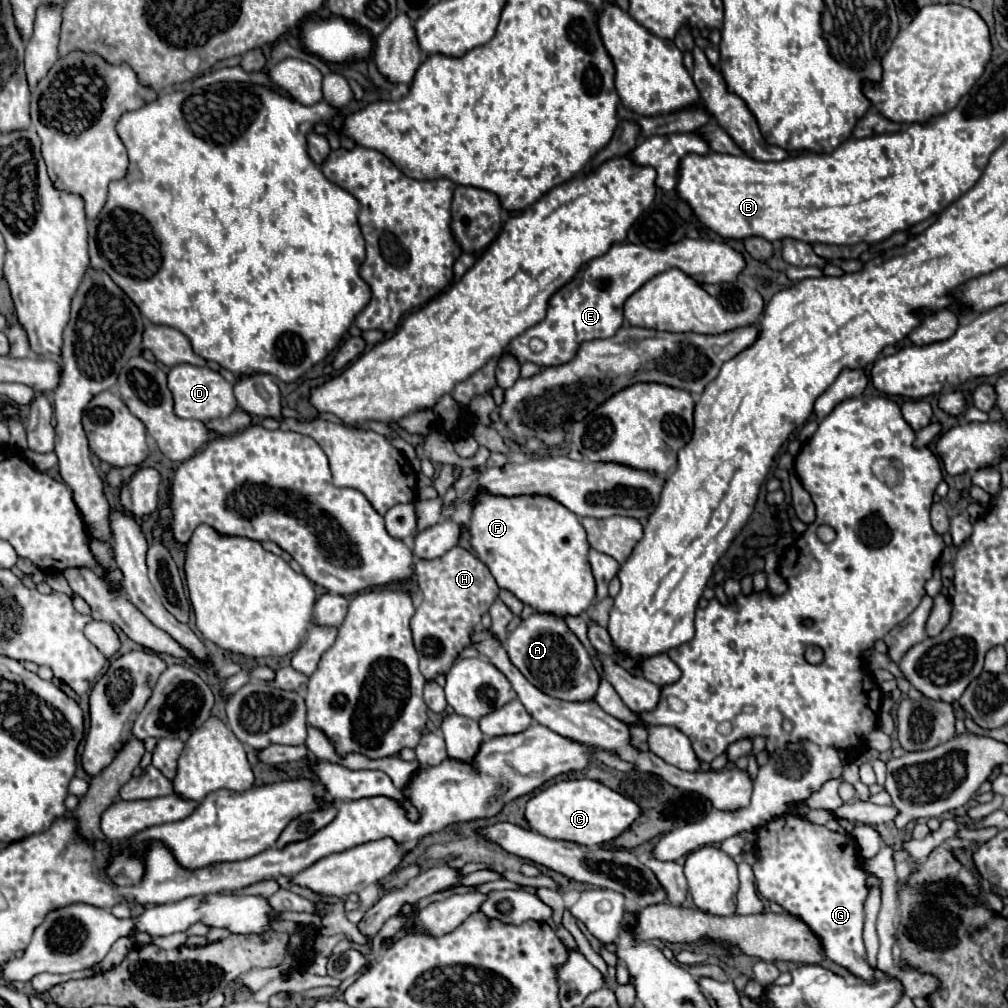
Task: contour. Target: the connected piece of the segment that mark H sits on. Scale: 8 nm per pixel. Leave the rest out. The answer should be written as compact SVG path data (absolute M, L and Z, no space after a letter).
M454 546L444 556L434 560L418 560L414 566L420 586L422 602L412 616L410 628L414 646L420 656L420 672L426 680L434 680L438 674L446 674L460 652L470 644L470 636L482 620L482 614L498 600L498 584L488 566L472 552Z

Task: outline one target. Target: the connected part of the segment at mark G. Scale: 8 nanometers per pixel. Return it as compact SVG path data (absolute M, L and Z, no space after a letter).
M786 814L780 816L760 830L756 830L756 858L758 862L752 866L756 888L758 892L784 908L784 912L800 918L816 938L820 938L822 954L830 958L832 962L848 968L854 976L874 982L872 968L868 966L864 954L864 940L862 940L862 928L864 928L864 902L868 898L868 884L866 884L866 872L858 864L858 852L850 840L850 836L832 832L826 826L818 826L814 822L808 822L802 816Z

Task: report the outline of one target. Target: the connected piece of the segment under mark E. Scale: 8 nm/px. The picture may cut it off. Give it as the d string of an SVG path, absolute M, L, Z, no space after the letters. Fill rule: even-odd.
M684 240L678 244L668 244L664 250L650 250L636 244L614 244L604 256L590 260L566 286L562 286L548 304L548 314L542 322L528 328L524 334L516 336L504 354L512 354L520 364L534 362L540 368L560 366L570 362L580 342L596 338L612 338L624 322L622 306L630 294L634 294L642 284L652 276L680 268L700 284L718 284L718 282L736 282L740 272L746 268L744 256L728 246L726 242L714 240ZM540 338L546 348L542 352L530 350L530 340Z

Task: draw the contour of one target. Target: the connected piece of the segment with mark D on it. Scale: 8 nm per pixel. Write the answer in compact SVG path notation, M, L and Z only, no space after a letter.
M192 364L174 366L168 372L168 388L174 394L174 410L180 418L194 418L200 422L210 422L216 418L228 418L238 406L234 398L234 386L210 368L200 368Z

